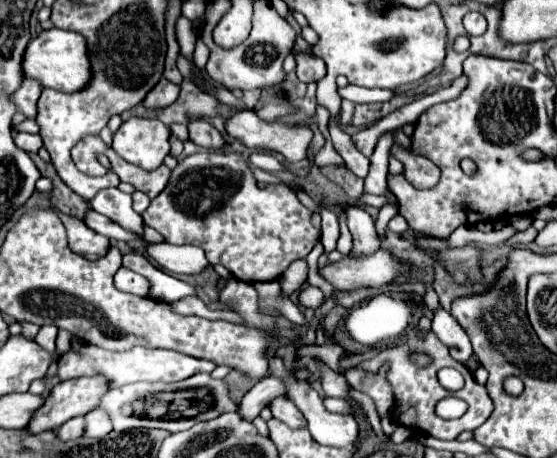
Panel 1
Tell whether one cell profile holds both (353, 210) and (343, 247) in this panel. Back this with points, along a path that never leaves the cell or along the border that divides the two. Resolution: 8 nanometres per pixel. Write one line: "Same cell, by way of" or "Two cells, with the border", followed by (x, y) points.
Two cells, with the border (345, 224), (347, 228), (350, 230), (352, 237), (354, 238), (354, 244), (351, 254)

